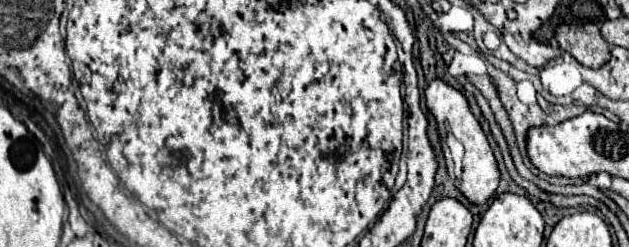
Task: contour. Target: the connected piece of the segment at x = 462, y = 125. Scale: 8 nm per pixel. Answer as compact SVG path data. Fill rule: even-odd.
M433 79L427 89L425 89L425 101L427 101L427 107L429 111L435 115L437 119L437 125L439 125L439 133L445 135L445 133L451 133L457 141L463 143L465 147L465 159L463 159L463 171L461 175L455 179L455 187L459 187L459 191L471 201L471 203L477 203L477 205L483 205L497 189L499 185L499 167L497 167L497 161L495 161L495 155L491 151L491 145L481 129L481 123L477 121L477 117L473 115L471 107L469 107L469 101L467 97L457 91L455 87L451 87L449 83L445 83L443 79Z

